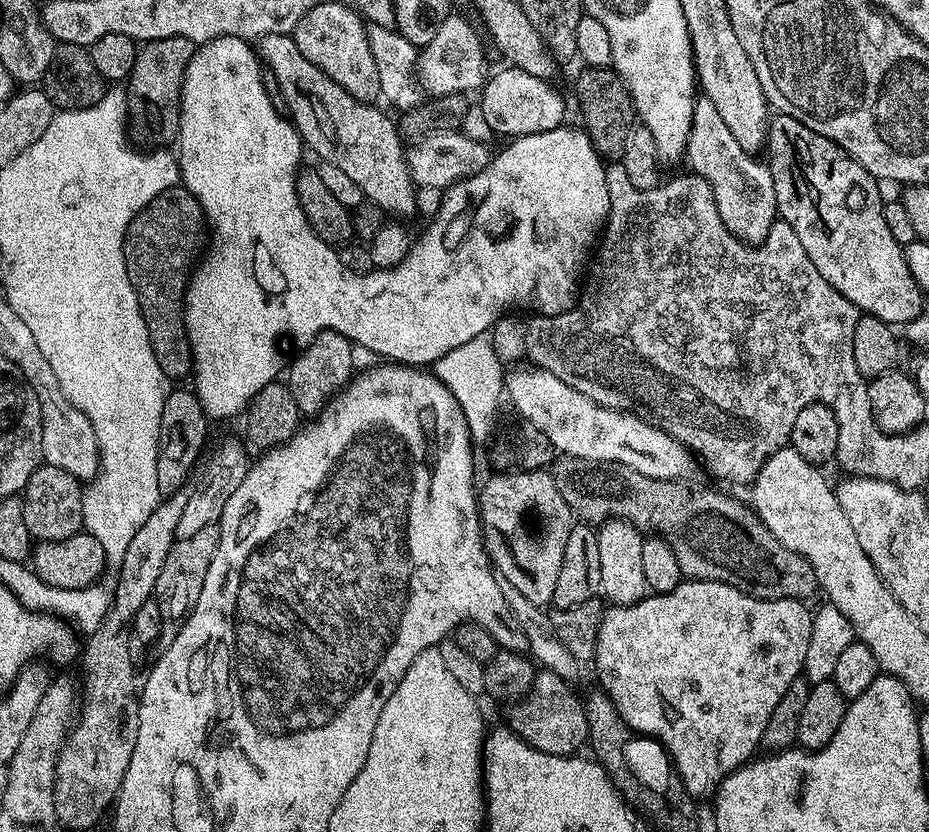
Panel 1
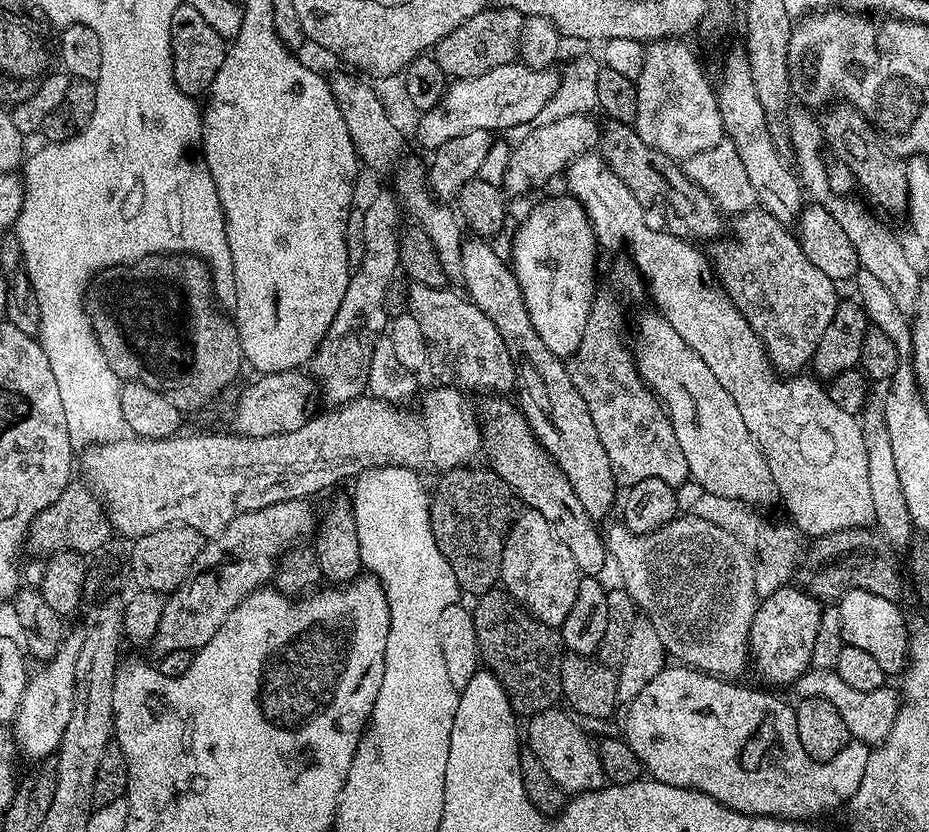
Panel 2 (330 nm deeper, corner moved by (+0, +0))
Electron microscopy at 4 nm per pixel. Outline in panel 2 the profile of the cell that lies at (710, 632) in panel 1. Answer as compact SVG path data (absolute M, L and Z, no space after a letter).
M785 586L774 594L761 599L756 605L754 622L748 635L748 650L751 663L772 684L795 685L802 673L809 671L814 654L814 638L818 638L818 622L820 621L821 601L812 597L809 592L799 586Z

